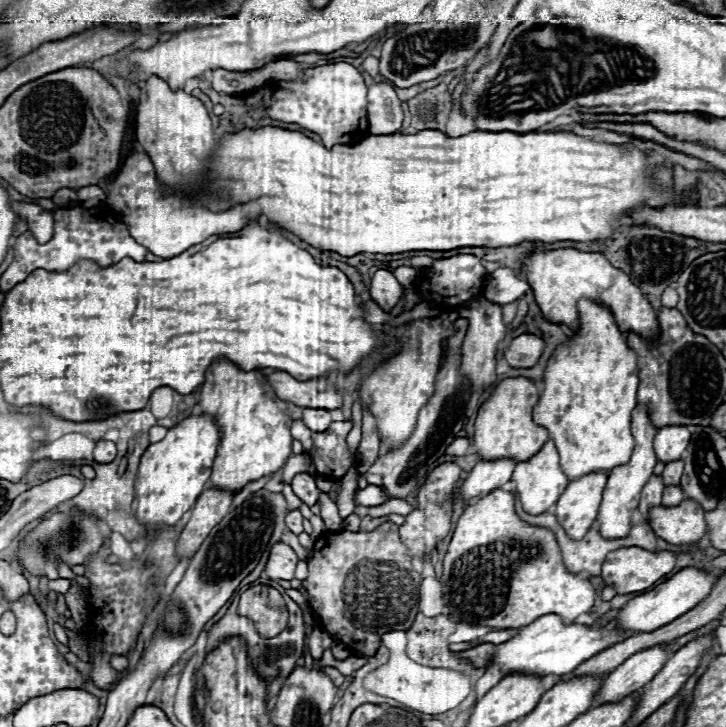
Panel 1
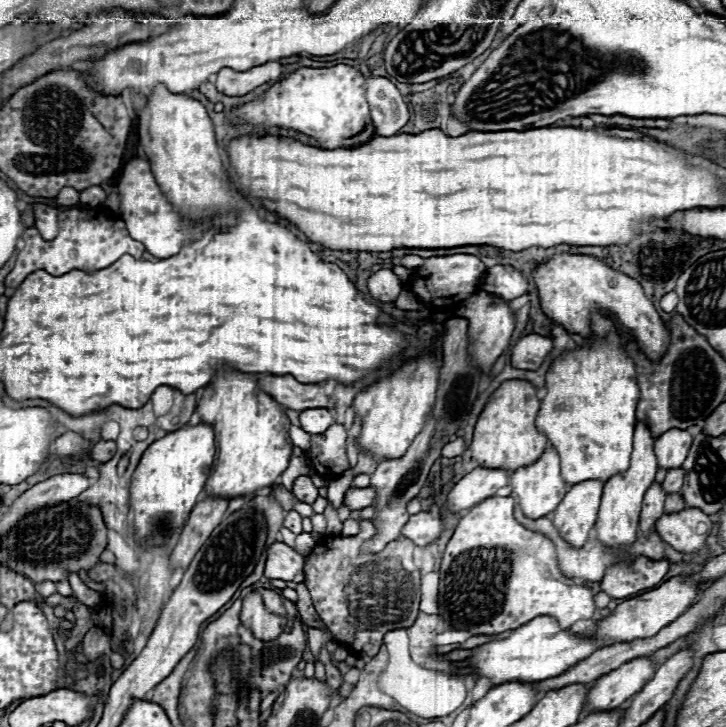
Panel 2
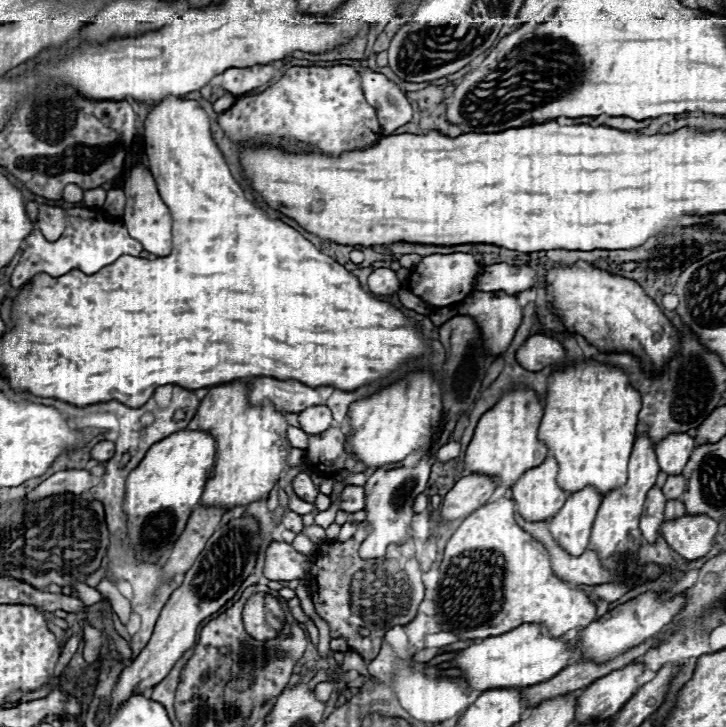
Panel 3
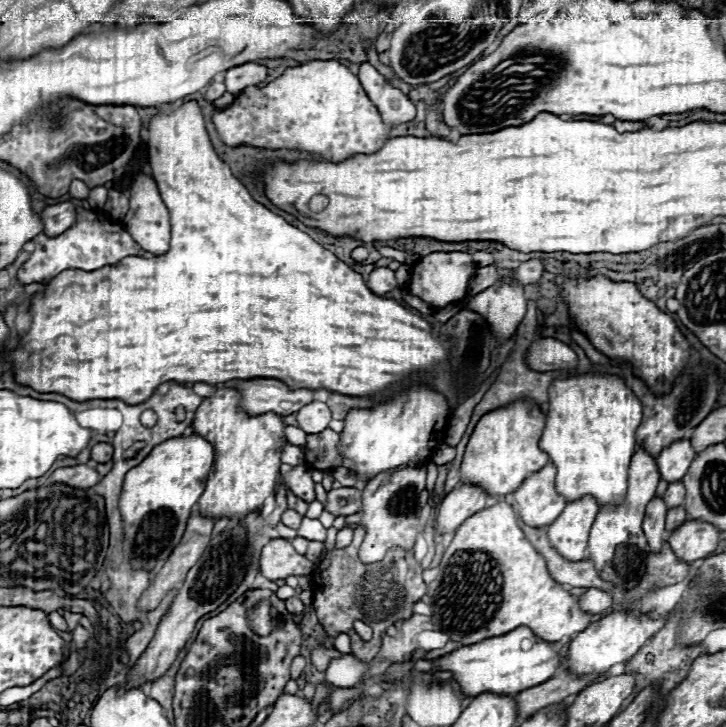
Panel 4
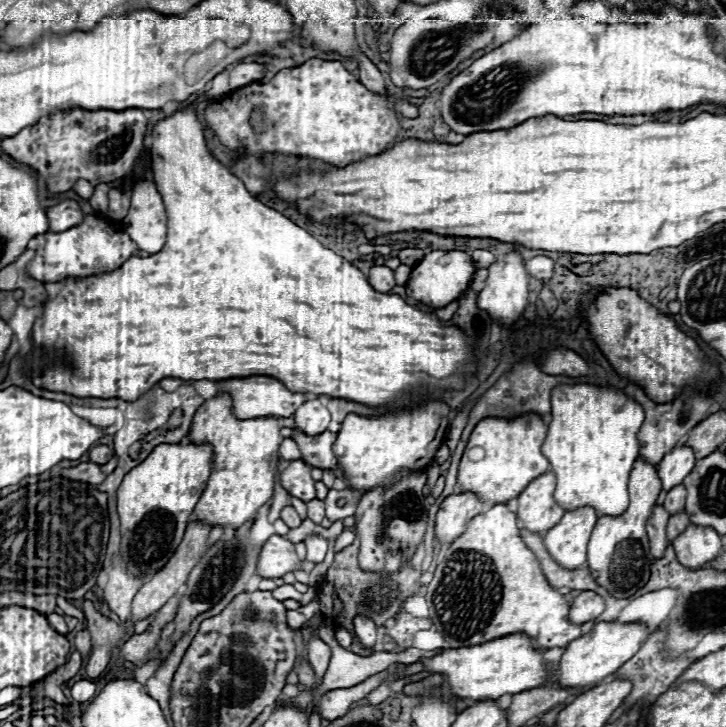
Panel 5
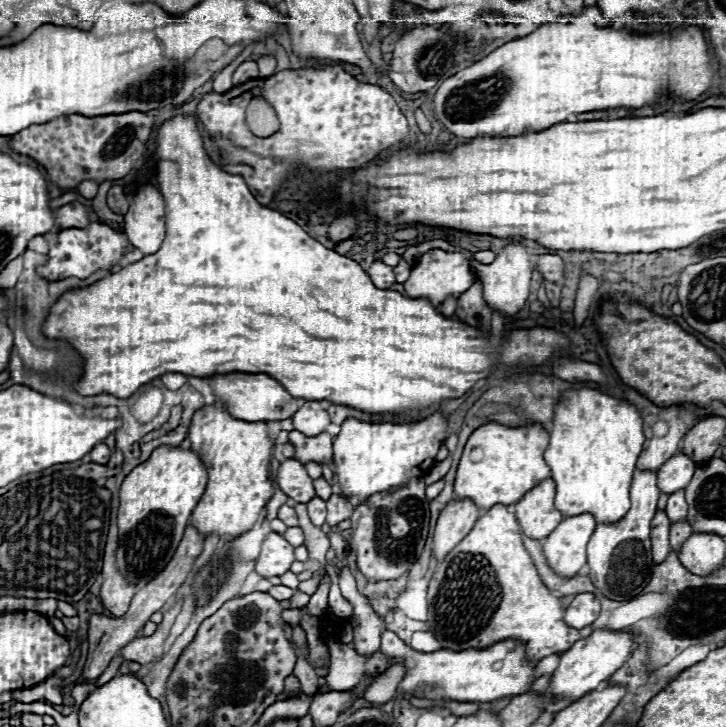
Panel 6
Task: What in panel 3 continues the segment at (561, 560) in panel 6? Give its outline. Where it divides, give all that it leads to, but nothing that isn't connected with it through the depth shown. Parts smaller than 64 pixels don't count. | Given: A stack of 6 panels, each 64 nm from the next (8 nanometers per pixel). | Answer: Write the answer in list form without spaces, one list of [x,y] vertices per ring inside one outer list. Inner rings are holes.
[[[584,488],[568,496],[564,508],[550,520],[552,538],[572,556],[588,548],[592,522],[600,508],[602,496],[594,488]]]

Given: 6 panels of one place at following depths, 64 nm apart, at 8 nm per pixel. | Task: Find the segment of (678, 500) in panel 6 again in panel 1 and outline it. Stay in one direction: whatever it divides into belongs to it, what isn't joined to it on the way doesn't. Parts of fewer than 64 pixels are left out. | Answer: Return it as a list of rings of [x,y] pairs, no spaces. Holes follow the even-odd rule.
[[[676,460],[676,464],[666,464],[664,468],[664,474],[662,474],[662,480],[664,480],[664,486],[678,486],[680,484],[680,478],[682,478],[682,460]]]

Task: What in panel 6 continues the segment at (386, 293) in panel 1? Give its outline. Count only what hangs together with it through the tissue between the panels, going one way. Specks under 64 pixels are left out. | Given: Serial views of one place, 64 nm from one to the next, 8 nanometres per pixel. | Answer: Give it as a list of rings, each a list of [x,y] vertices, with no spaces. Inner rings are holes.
[[[376,260],[370,268],[368,268],[368,276],[372,278],[372,282],[378,286],[378,288],[390,288],[396,280],[394,280],[394,272],[392,272],[392,266],[384,264],[382,260]]]

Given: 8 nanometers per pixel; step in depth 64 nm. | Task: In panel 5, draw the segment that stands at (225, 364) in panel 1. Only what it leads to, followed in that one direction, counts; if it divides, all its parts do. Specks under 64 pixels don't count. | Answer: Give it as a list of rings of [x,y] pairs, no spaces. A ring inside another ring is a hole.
[[[218,394],[212,400],[206,400],[194,414],[190,438],[194,444],[212,446],[212,474],[208,486],[194,508],[194,520],[204,526],[230,526],[238,530],[246,522],[252,522],[258,508],[266,504],[274,494],[276,464],[278,464],[278,446],[282,442],[280,426],[276,418],[256,418],[256,420],[238,420],[232,414],[232,400],[228,394]]]

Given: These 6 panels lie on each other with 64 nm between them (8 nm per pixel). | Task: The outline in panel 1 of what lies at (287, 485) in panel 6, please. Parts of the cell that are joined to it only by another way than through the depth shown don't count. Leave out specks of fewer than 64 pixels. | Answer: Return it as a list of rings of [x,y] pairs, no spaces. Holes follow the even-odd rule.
[[[298,474],[298,476],[294,476],[292,490],[308,506],[314,506],[316,500],[318,500],[318,496],[320,496],[320,490],[314,484],[314,476],[310,476],[310,474]]]

